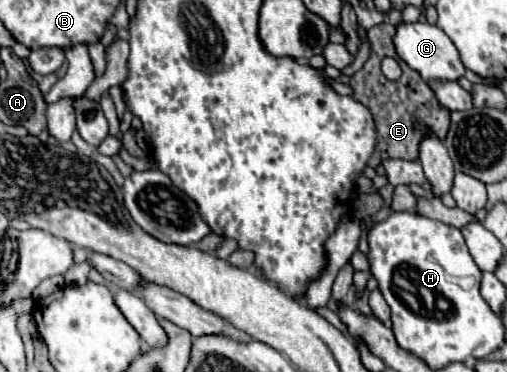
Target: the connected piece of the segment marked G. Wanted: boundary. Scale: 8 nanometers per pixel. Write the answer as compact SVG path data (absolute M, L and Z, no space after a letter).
M399 21L397 27L395 27L393 45L395 45L397 55L409 67L419 71L425 81L433 81L433 79L441 79L441 81L453 79L453 81L457 81L465 73L465 67L461 63L461 57L457 55L457 49L453 47L453 41L439 27L435 27L427 21L415 21L415 23Z

